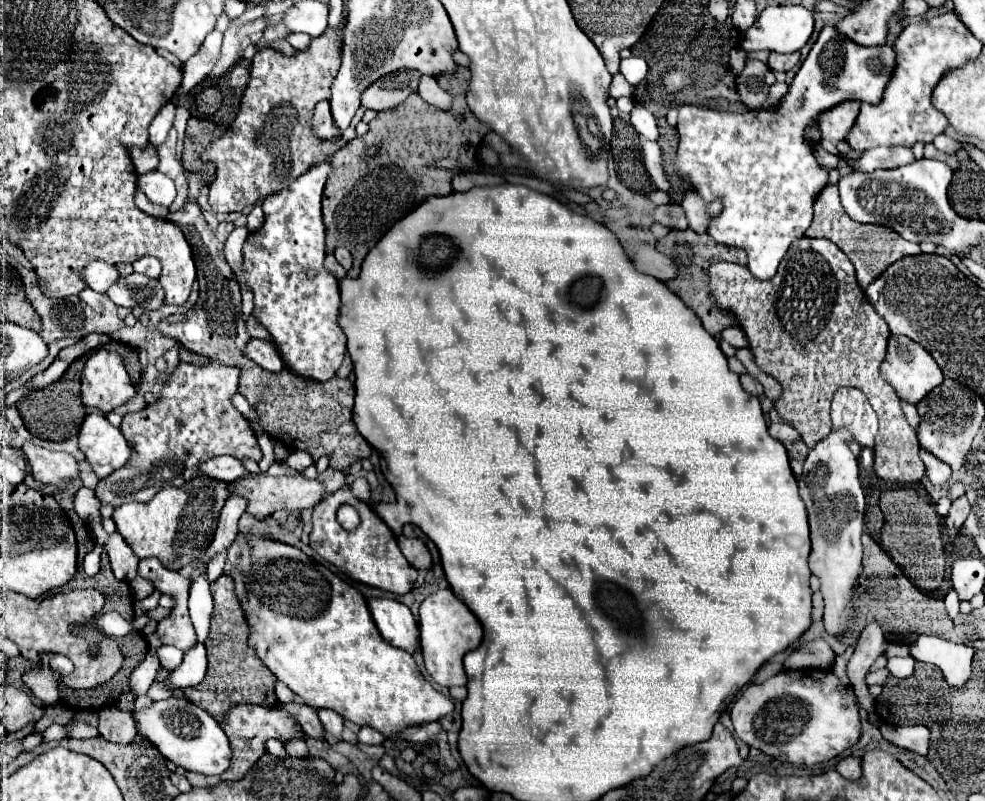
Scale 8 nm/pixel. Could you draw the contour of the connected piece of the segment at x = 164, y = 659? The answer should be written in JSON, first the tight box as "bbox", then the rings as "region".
{"bbox":[156,645,184,671],"region":[[[166,645],[158,647],[156,653],[158,653],[160,663],[162,663],[162,667],[164,667],[166,671],[174,671],[174,669],[182,663],[182,655],[184,655],[180,649],[176,649],[176,647],[166,647]]]}

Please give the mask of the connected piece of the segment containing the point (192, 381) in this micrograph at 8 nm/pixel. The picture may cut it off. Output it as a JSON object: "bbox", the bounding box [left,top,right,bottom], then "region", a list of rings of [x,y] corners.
{"bbox":[94,361,262,507],"region":[[[210,361],[204,367],[180,363],[154,405],[124,415],[120,431],[130,443],[132,455],[122,469],[116,469],[110,477],[98,481],[94,489],[98,501],[112,507],[132,501],[146,503],[164,487],[182,487],[198,475],[200,463],[220,455],[252,459],[258,463],[262,451],[256,435],[250,429],[248,419],[230,403],[230,397],[238,391],[238,377],[238,367],[226,367],[218,361]]]}

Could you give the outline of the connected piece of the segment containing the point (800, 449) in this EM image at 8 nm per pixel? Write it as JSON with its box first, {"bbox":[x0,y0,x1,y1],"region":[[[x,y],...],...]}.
{"bbox":[768,423,808,477],"region":[[[772,423],[770,429],[768,429],[768,433],[786,447],[788,457],[790,457],[792,473],[794,473],[794,477],[800,477],[802,475],[804,459],[808,455],[808,447],[802,441],[800,433],[792,425],[788,425],[788,423]]]}

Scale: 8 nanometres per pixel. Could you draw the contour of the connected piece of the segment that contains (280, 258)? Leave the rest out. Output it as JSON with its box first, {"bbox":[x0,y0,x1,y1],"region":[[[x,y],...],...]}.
{"bbox":[236,157,346,381],"region":[[[330,157],[312,167],[308,173],[298,177],[290,187],[270,195],[264,199],[264,225],[260,231],[254,231],[248,235],[242,253],[244,253],[244,265],[240,275],[236,275],[240,285],[246,285],[254,293],[254,317],[258,323],[262,323],[276,345],[282,349],[284,359],[288,365],[302,377],[314,379],[314,381],[330,381],[336,371],[342,365],[344,353],[346,353],[346,335],[338,327],[338,307],[340,307],[340,293],[338,293],[338,281],[324,269],[324,223],[320,213],[320,199],[322,189],[326,185],[326,177],[330,173]]]}

